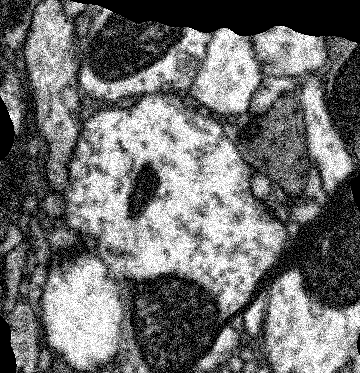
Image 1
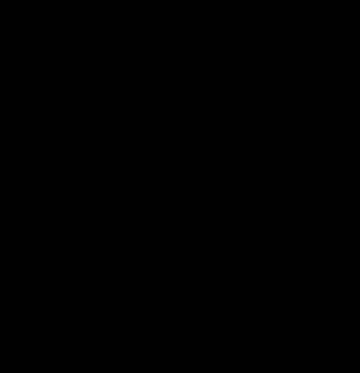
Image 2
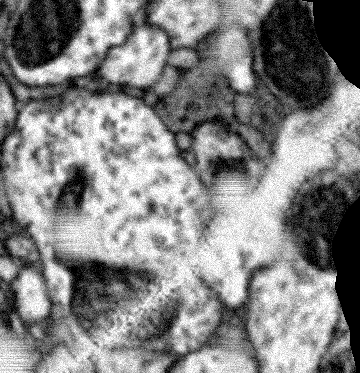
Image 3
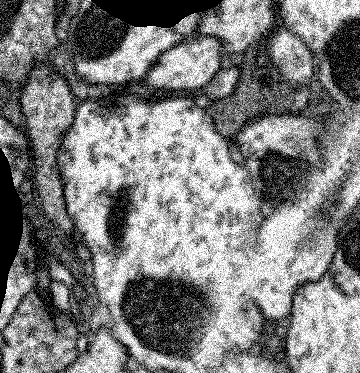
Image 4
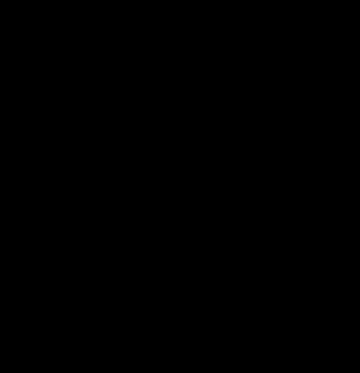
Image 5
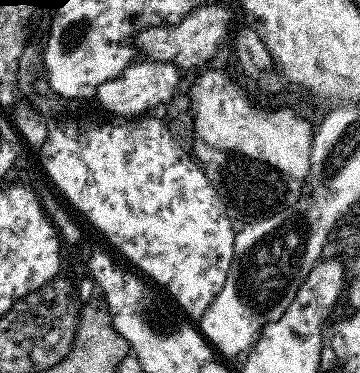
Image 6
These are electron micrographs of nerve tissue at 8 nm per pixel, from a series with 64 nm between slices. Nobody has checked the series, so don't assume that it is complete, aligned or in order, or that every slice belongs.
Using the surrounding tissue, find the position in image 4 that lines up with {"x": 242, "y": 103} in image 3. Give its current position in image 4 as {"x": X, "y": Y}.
{"x": 301, "y": 111}

